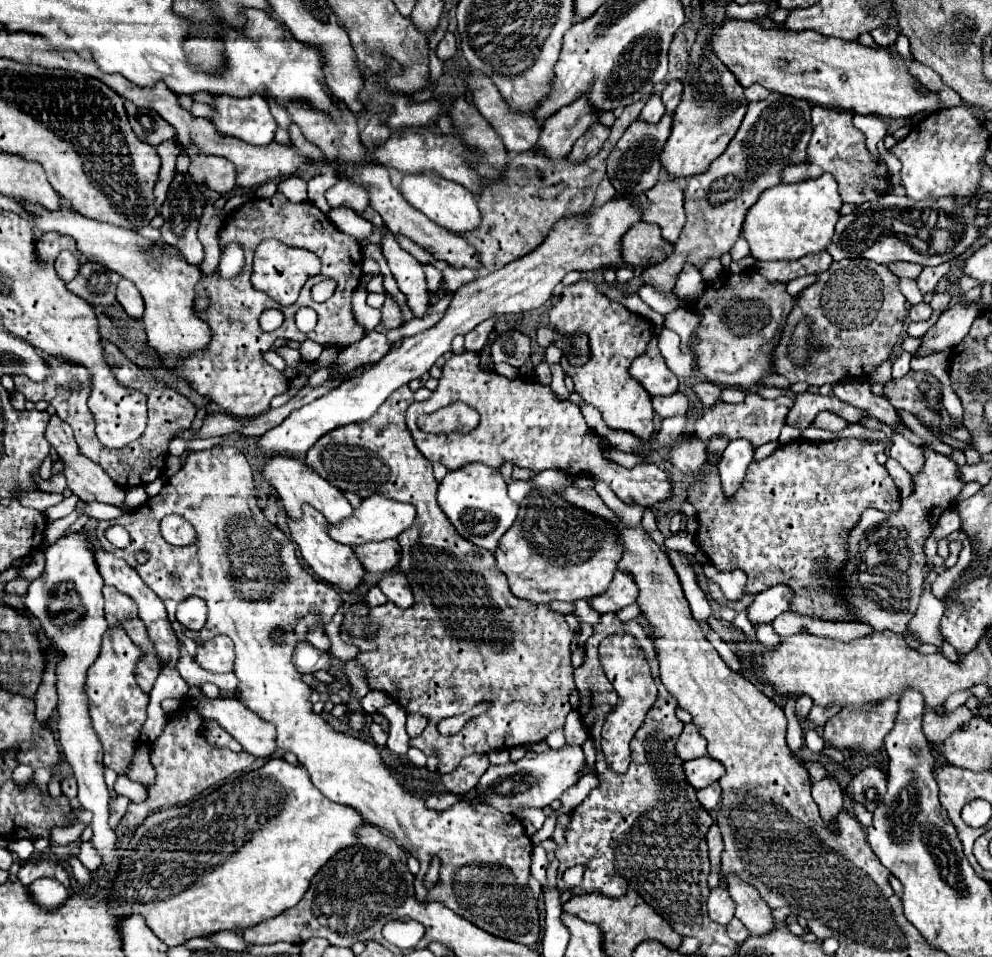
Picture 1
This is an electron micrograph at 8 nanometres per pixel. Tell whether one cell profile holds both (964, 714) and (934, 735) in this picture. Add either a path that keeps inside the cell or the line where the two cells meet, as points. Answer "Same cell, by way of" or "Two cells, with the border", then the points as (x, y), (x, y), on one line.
Same cell, by way of (949, 724)

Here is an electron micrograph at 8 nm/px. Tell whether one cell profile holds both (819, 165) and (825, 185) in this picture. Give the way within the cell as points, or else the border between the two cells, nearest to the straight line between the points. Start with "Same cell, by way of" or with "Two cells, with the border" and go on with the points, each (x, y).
Two cells, with the border (781, 183), (797, 184), (798, 182), (804, 182), (804, 180), (820, 178), (820, 176), (830, 173), (838, 181), (838, 191), (843, 203)

